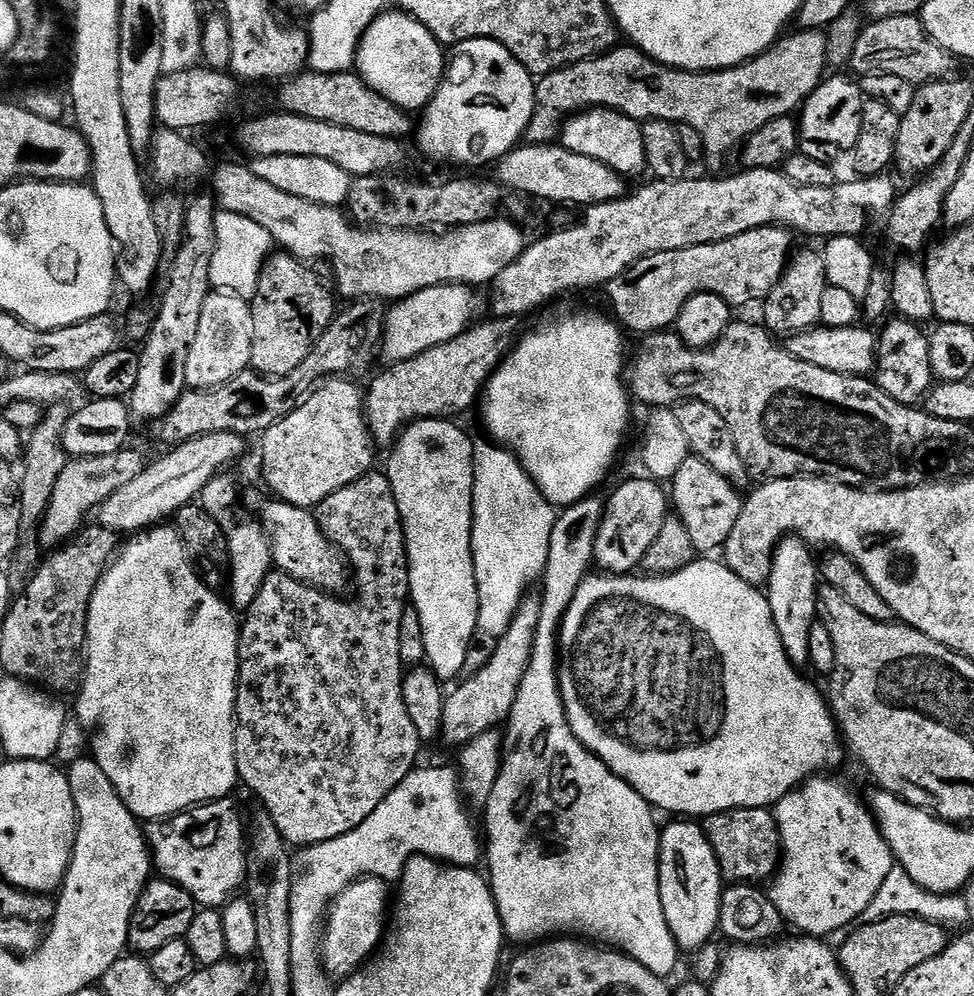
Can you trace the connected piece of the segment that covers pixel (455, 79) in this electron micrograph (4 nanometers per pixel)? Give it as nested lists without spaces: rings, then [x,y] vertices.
[[[464,40],[455,45],[447,61],[444,78],[440,81],[434,98],[423,109],[414,132],[414,141],[432,160],[453,160],[456,164],[469,164],[480,168],[483,164],[495,165],[507,152],[512,151],[525,139],[528,123],[536,105],[536,84],[534,78],[502,46],[493,40]]]

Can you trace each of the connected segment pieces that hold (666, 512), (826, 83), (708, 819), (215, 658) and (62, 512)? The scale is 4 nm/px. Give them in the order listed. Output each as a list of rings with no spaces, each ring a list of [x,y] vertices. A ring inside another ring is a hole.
[[[643,479],[628,480],[613,490],[612,497],[607,497],[593,550],[595,567],[605,573],[628,574],[639,569],[646,550],[662,530],[662,522],[670,515],[669,493],[665,489],[663,492],[657,481]]]
[[[847,75],[825,78],[804,100],[798,112],[800,130],[799,151],[814,158],[820,164],[831,165],[839,156],[847,157],[856,149],[858,130],[862,130],[862,110],[865,95],[855,79],[847,80]]]
[[[735,808],[729,812],[719,812],[703,817],[702,827],[718,858],[720,873],[725,881],[759,885],[776,875],[782,859],[782,849],[776,817],[769,809]]]
[[[153,526],[141,533],[138,538],[132,540],[128,545],[119,549],[118,555],[113,559],[112,563],[104,569],[104,575],[101,576],[96,588],[92,592],[92,597],[88,603],[88,643],[86,645],[86,663],[84,665],[84,674],[82,683],[79,685],[78,693],[80,697],[76,700],[75,719],[80,721],[84,731],[88,733],[88,743],[90,745],[91,759],[102,770],[102,774],[106,774],[106,778],[110,778],[110,782],[114,786],[114,790],[122,798],[124,805],[128,807],[137,818],[171,818],[179,814],[179,812],[187,812],[199,805],[209,804],[211,800],[223,800],[233,795],[232,791],[238,788],[238,777],[236,774],[236,675],[240,672],[240,625],[237,613],[230,607],[229,601],[224,600],[216,592],[211,592],[206,585],[200,581],[198,573],[192,569],[193,561],[190,559],[189,553],[186,551],[184,541],[180,539],[179,532],[172,526]]]
[[[126,446],[121,452],[102,454],[101,456],[82,456],[69,459],[68,464],[58,474],[58,482],[54,485],[54,494],[50,498],[50,506],[46,510],[44,520],[40,524],[40,544],[48,550],[55,549],[72,539],[85,527],[84,519],[100,507],[114,490],[122,490],[126,482],[138,478],[146,467],[146,459],[133,446]]]

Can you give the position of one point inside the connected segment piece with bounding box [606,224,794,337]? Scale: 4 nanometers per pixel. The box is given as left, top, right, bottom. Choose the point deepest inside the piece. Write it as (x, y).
(647, 298)

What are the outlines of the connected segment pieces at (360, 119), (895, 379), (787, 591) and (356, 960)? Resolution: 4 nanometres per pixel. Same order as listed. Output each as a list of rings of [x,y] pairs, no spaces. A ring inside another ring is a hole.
[[[305,70],[299,76],[281,83],[279,88],[279,107],[285,112],[314,118],[318,122],[330,122],[334,126],[346,126],[346,130],[362,130],[362,134],[389,136],[391,140],[413,135],[413,117],[404,109],[394,106],[394,102],[382,98],[355,71],[318,73]]]
[[[903,318],[895,319],[889,319],[883,325],[885,328],[879,329],[876,341],[874,379],[883,392],[890,394],[890,398],[903,404],[916,406],[927,397],[934,384],[928,354],[928,336],[920,333],[921,325]]]
[[[789,536],[772,550],[772,565],[768,574],[766,595],[770,602],[770,614],[782,638],[782,646],[793,664],[808,664],[810,654],[810,630],[816,619],[816,589],[818,587],[818,560],[812,557],[813,549],[799,536]]]
[[[356,880],[332,901],[326,913],[326,927],[322,932],[322,967],[329,977],[351,976],[381,947],[386,935],[386,913],[390,908],[388,888],[389,885],[383,880]]]

